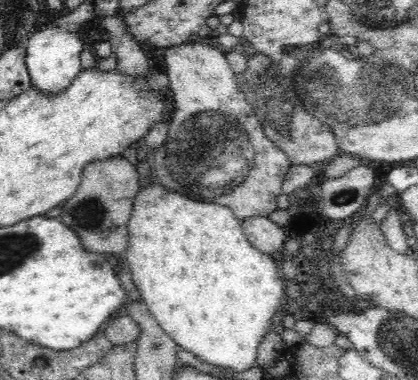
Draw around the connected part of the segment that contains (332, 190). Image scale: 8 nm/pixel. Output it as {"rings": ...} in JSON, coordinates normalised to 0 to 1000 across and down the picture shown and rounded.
{"rings":[[[866,429],[811,468],[768,484],[773,558],[794,579],[840,579],[873,555],[878,518],[895,503],[897,447]]]}

